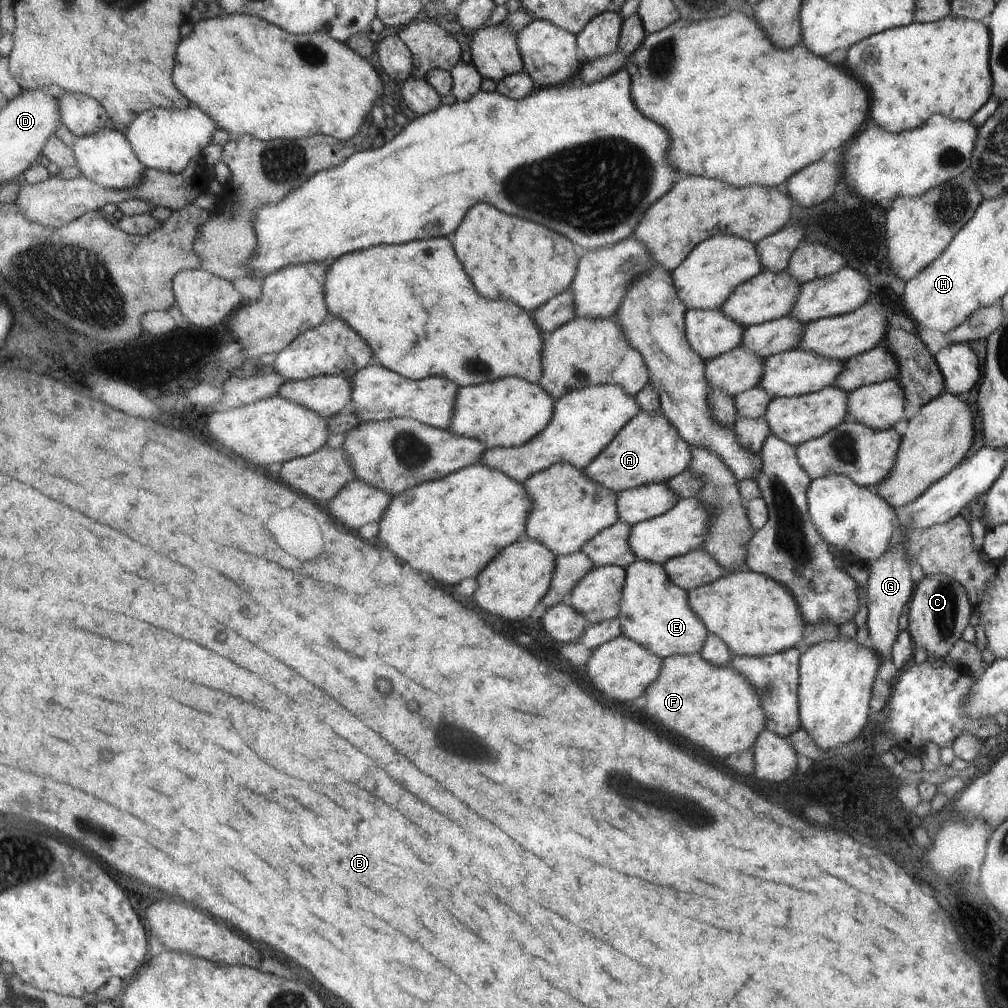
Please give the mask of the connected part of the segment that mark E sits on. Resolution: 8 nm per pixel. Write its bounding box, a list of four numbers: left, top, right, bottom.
[618,559,708,658]

